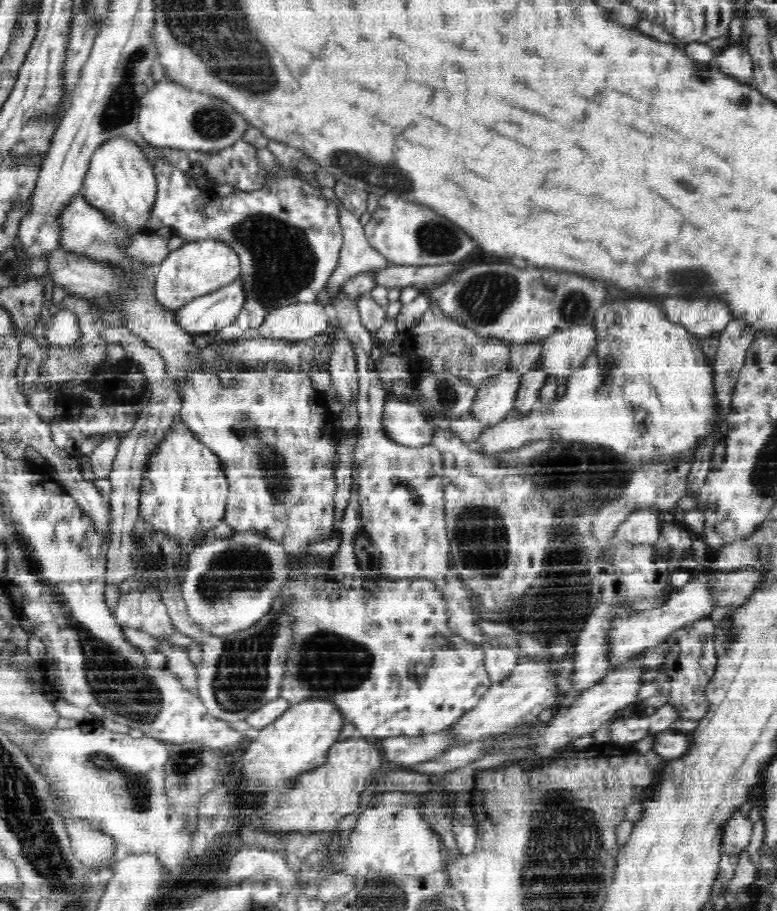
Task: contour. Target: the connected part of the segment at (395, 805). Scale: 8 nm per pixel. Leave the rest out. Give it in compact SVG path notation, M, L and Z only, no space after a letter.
M388 791L375 795L373 803L358 813L355 828L350 834L351 846L346 850L348 860L344 860L344 873L368 875L370 872L384 872L389 875L406 873L420 876L445 868L444 864L448 857L444 851L442 838L424 819L416 802L414 793Z

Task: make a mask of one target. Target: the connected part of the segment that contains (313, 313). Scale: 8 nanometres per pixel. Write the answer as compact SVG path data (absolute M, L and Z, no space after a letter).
M298 303L275 309L259 327L261 338L302 342L329 332L329 320L320 304Z

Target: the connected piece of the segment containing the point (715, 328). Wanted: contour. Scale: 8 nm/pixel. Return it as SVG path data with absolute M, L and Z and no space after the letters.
M666 298L662 302L664 318L679 324L701 339L716 339L732 320L720 300L684 300Z

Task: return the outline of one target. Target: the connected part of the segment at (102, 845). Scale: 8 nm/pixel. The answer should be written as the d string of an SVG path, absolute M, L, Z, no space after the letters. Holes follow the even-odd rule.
M63 818L68 826L70 833L70 843L72 844L72 853L74 858L78 858L84 865L101 865L108 861L113 861L116 855L116 843L107 836L99 832L90 832L84 822L74 822L72 818ZM108 858L108 860L106 860Z

